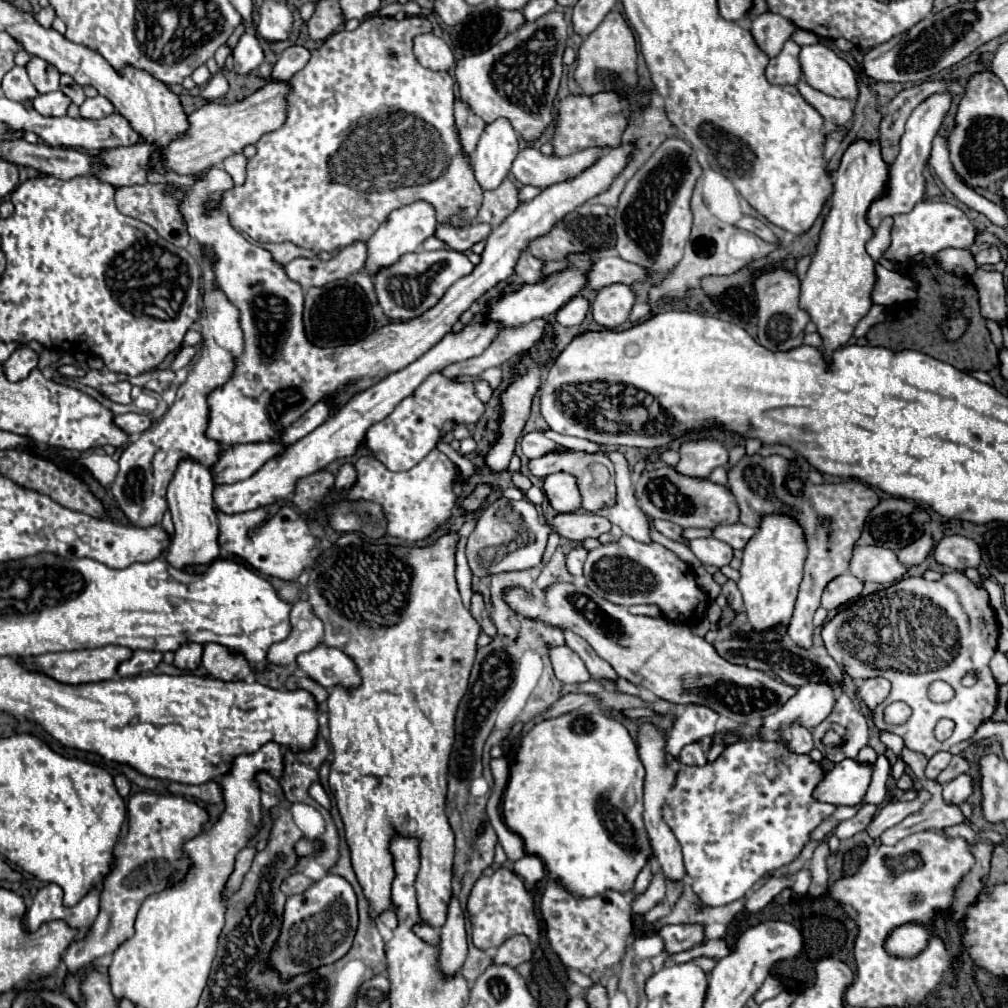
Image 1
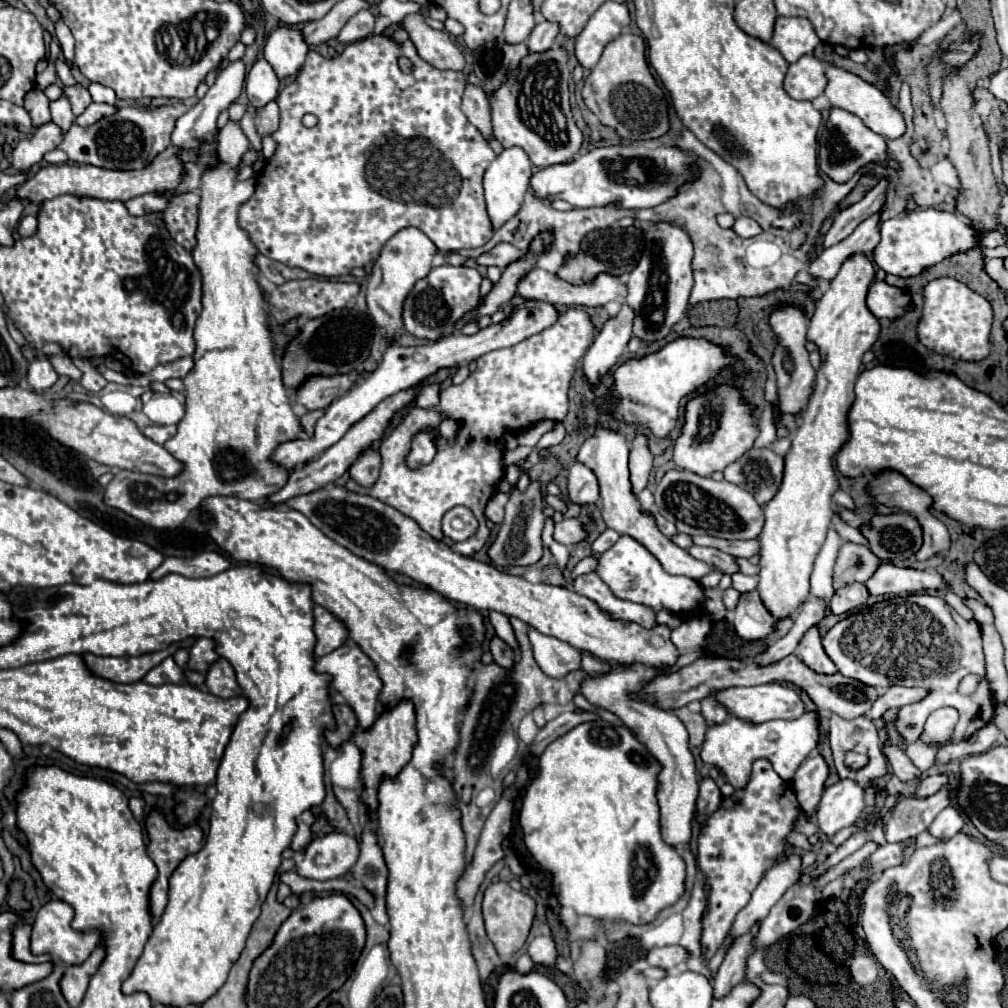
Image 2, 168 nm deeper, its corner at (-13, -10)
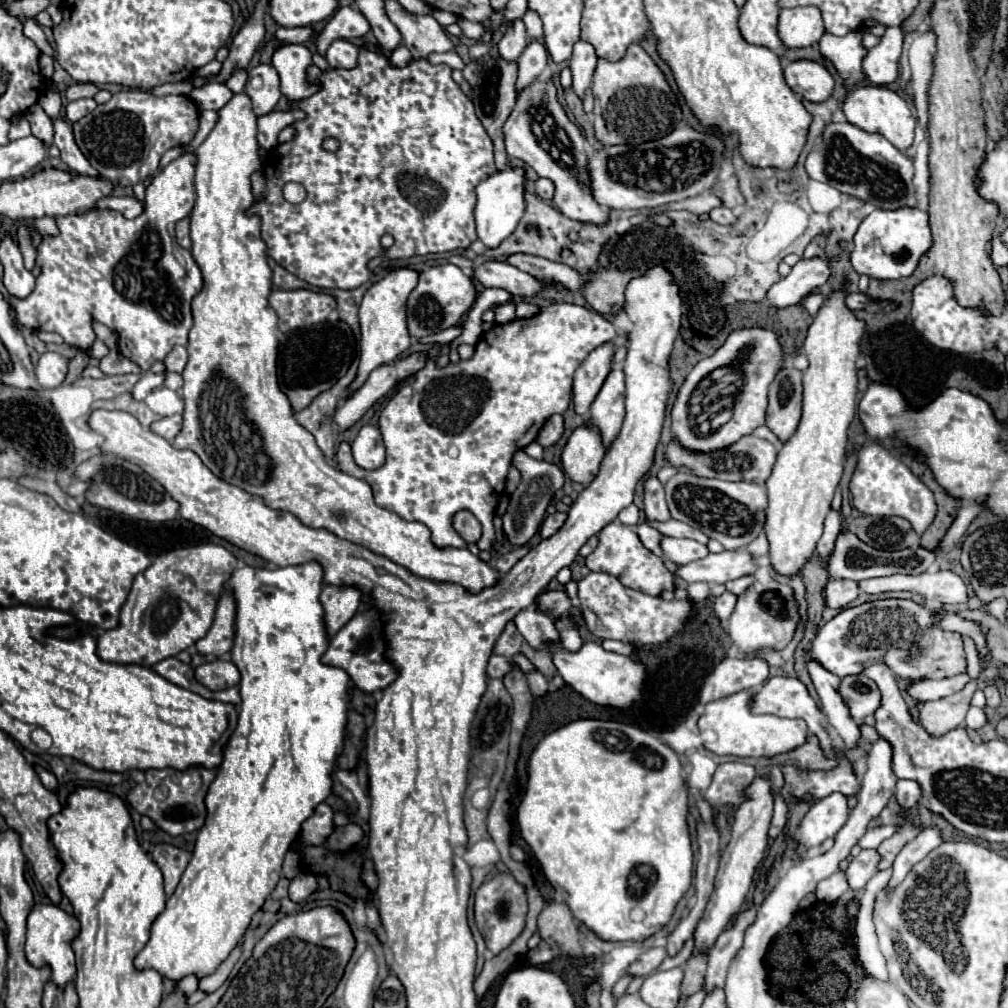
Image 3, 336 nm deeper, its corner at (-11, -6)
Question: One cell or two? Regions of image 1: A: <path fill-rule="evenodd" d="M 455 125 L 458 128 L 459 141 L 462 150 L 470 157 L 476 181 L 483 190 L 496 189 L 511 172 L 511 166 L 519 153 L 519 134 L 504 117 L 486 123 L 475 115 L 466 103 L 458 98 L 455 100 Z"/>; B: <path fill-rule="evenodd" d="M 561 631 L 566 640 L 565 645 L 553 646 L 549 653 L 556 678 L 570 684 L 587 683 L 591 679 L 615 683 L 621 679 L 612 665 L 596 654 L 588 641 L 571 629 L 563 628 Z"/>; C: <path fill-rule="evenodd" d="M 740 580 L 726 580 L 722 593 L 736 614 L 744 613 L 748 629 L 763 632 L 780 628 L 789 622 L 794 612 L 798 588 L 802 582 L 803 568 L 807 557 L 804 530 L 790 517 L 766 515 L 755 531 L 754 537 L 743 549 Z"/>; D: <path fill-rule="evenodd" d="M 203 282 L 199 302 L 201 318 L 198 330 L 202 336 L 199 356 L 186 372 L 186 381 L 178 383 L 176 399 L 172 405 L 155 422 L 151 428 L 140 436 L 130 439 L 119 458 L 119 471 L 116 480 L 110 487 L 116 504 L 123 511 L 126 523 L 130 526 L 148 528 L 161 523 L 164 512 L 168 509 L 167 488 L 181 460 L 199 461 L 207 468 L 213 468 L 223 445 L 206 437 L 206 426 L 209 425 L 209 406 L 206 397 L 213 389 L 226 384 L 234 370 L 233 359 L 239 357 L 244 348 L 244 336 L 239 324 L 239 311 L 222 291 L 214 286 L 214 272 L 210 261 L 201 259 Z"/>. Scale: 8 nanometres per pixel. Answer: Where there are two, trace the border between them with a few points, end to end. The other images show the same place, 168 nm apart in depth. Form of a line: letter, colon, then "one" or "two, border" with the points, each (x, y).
A: two, border (487, 123), (478, 140), (470, 157)
B: two, border (565, 644), (579, 657), (592, 678)
C: two, border (737, 582), (736, 586), (742, 598), (743, 611)
D: one

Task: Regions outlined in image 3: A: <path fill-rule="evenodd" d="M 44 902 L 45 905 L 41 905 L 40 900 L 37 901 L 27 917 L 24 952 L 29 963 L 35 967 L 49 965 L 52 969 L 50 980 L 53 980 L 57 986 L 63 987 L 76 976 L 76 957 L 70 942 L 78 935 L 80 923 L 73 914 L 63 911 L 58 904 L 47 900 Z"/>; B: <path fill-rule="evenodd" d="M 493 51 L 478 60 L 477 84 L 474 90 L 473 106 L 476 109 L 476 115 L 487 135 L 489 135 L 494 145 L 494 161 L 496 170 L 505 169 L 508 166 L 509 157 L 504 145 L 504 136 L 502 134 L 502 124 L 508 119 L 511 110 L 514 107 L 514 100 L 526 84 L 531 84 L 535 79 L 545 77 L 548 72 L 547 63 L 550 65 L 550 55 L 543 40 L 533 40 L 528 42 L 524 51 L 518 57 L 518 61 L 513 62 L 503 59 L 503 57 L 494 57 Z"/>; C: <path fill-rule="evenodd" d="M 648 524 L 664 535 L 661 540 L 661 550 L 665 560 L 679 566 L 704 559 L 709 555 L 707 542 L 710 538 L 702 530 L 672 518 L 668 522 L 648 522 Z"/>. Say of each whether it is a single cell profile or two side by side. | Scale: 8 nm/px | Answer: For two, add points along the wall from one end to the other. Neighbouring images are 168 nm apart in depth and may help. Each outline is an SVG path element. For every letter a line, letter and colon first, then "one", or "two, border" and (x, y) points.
A: one
B: two, border (516, 62), (517, 76), (515, 86), (518, 91)
C: two, border (664, 536), (688, 537), (706, 544)

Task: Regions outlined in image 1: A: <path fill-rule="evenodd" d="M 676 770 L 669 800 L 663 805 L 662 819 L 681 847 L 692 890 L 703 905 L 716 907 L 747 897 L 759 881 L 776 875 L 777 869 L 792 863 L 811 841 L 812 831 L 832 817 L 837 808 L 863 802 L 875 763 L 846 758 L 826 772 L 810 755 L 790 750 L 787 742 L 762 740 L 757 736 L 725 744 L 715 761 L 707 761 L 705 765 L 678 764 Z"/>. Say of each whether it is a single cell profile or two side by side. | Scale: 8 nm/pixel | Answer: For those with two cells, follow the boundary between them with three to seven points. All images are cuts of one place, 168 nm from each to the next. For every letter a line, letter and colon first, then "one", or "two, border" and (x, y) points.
A: two, border (827, 772), (815, 788), (814, 795), (822, 802), (834, 804), (837, 807)

